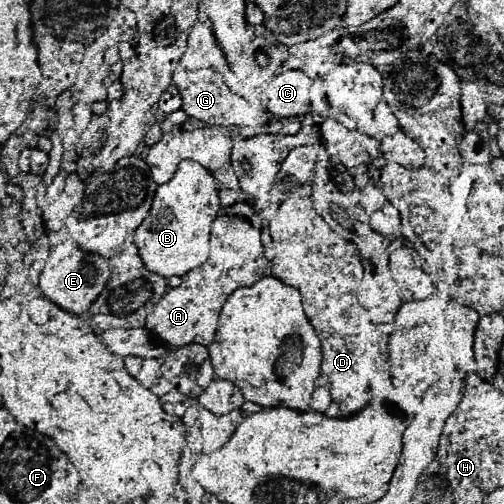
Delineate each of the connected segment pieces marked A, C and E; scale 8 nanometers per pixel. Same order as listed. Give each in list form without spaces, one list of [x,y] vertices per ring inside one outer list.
[[[236,201],[232,209],[232,217],[224,215],[222,221],[212,223],[208,263],[186,273],[180,287],[168,289],[160,297],[156,311],[148,315],[144,323],[144,327],[154,337],[160,337],[160,341],[164,341],[172,349],[192,343],[208,347],[216,335],[218,315],[228,295],[238,287],[252,287],[260,277],[264,277],[266,269],[270,267],[271,260],[264,256],[264,247],[260,245],[258,215],[244,201]]]
[[[280,69],[264,89],[264,99],[272,115],[276,117],[292,117],[304,115],[308,105],[308,91],[312,87],[312,79],[302,71]]]
[[[66,241],[50,249],[50,255],[38,280],[38,287],[46,299],[60,305],[62,309],[70,313],[82,313],[90,305],[90,301],[94,301],[94,297],[100,293],[102,285],[108,279],[110,279],[110,263],[106,257],[88,253],[80,249],[76,243]]]

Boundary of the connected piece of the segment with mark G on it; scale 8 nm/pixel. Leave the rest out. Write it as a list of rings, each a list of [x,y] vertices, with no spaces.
[[[178,65],[172,73],[172,83],[184,101],[184,111],[194,121],[202,123],[214,123],[214,125],[256,125],[258,113],[254,107],[250,107],[244,99],[232,95],[228,87],[224,85],[224,79],[218,71],[212,67],[200,67],[198,71],[186,71],[182,65]]]

